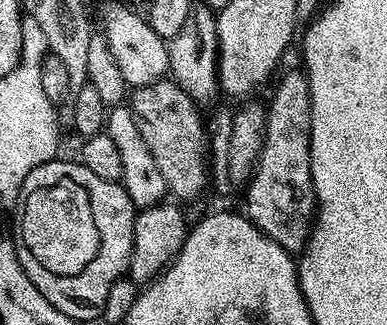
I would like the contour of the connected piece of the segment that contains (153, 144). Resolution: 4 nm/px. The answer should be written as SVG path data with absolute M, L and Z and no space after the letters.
M161 80L133 89L130 94L130 109L138 120L138 132L142 132L142 140L146 140L146 148L150 148L150 156L154 156L154 164L158 164L158 172L162 172L162 180L166 180L169 191L180 198L198 197L203 192L204 185L209 185L210 182L210 138L205 123L200 123L197 103L175 82Z

